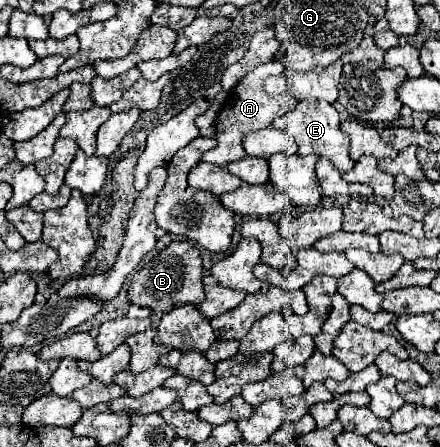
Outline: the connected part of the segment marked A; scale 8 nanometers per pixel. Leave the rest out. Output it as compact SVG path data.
M271 60L271 62L265 62L265 64L259 64L255 66L237 86L235 90L231 90L231 94L227 96L227 102L223 104L223 110L219 112L219 118L217 118L217 148L209 150L203 154L203 162L211 162L211 164L217 164L217 166L227 166L229 162L235 162L235 160L241 160L245 156L245 152L241 150L241 140L245 138L245 134L253 132L253 130L261 130L261 128L267 128L271 126L271 122L293 110L297 100L291 96L291 94L281 94L281 96L269 96L265 92L265 84L263 80L267 76L280 76L283 75L285 67L279 60Z

